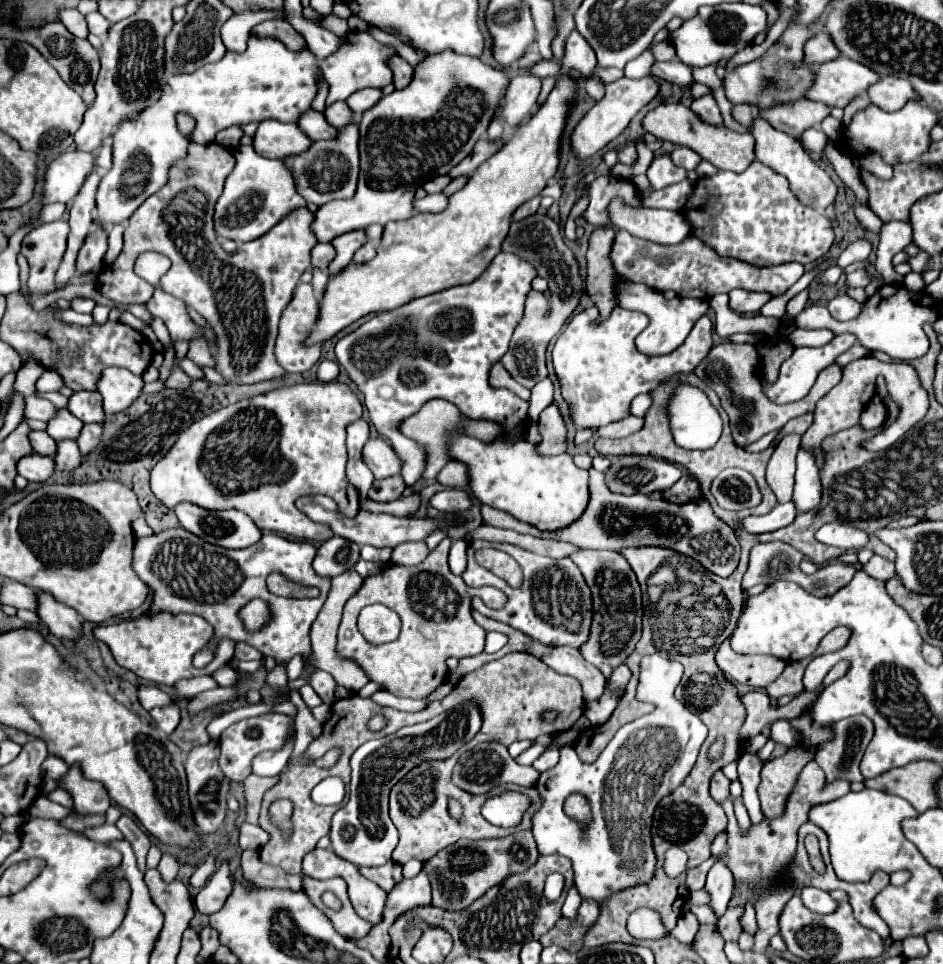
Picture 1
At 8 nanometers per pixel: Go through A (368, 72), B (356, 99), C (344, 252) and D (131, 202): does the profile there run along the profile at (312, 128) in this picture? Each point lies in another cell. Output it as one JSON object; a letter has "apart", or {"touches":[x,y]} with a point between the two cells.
{"A":{"touches":[316,109]},"B":"apart","C":"apart","D":{"touches":[301,113]}}

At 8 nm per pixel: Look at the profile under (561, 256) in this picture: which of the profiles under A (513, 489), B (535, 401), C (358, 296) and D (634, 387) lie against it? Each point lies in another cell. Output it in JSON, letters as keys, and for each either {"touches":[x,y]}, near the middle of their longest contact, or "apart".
{"A":{"touches":[515,328]},"B":{"touches":[538,382]},"C":{"touches":[506,235]},"D":{"touches":[563,327]}}

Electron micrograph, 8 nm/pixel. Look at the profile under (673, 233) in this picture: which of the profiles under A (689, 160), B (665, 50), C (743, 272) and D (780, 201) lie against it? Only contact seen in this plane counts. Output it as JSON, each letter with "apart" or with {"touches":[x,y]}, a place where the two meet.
{"A":"apart","B":"apart","C":{"touches":[649,239]},"D":{"touches":[686,221]}}

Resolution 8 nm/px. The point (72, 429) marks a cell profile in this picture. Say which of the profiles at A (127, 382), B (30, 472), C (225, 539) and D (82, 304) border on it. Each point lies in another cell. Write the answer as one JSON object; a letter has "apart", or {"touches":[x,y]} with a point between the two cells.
{"A":"apart","B":"apart","C":"apart","D":"apart"}

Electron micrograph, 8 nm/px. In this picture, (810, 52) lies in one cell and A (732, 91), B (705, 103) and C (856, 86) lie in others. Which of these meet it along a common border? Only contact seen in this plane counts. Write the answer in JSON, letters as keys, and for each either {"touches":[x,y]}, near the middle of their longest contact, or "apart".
{"A":{"touches":[803,49]},"B":"apart","C":{"touches":[826,61]}}

